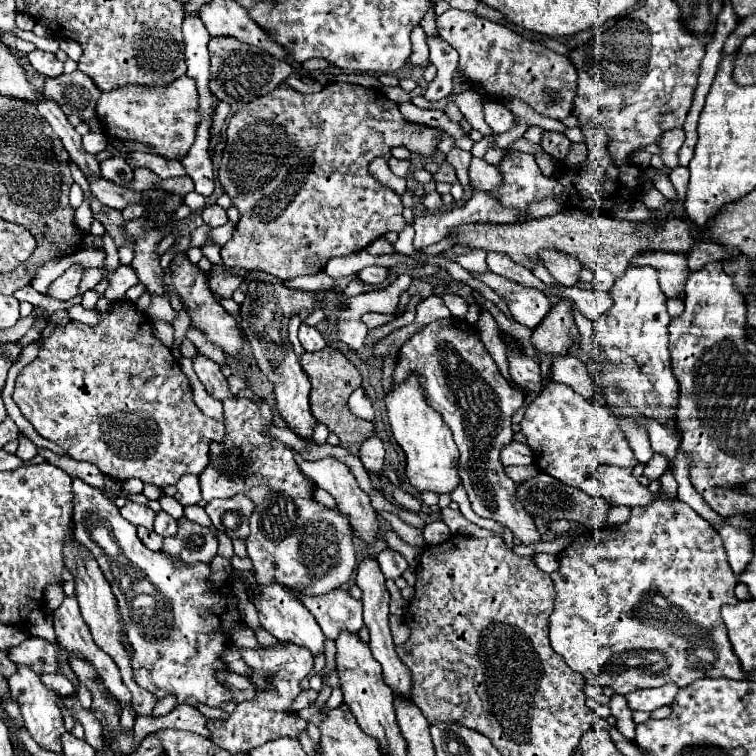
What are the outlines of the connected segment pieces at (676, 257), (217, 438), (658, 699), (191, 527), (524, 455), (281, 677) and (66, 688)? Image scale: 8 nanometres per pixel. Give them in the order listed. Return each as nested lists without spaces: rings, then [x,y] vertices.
[[[644,251],[636,257],[632,257],[630,265],[650,265],[650,267],[658,269],[658,281],[660,281],[662,293],[666,297],[680,297],[684,293],[684,283],[688,277],[684,253]]]
[[[124,299],[120,301],[112,301],[110,303],[110,309],[104,311],[104,321],[96,327],[90,327],[90,325],[82,325],[82,323],[76,323],[76,321],[70,321],[68,325],[58,325],[52,335],[40,343],[40,353],[38,357],[26,365],[20,373],[18,373],[18,379],[16,379],[16,389],[14,389],[14,401],[16,405],[20,407],[22,415],[34,425],[36,433],[48,441],[54,441],[58,443],[60,447],[64,447],[72,459],[76,461],[88,461],[92,465],[96,465],[104,475],[108,475],[110,479],[114,481],[126,481],[126,479],[140,479],[142,483],[150,483],[150,485],[156,485],[160,489],[168,487],[168,485],[176,485],[178,479],[186,473],[196,473],[200,475],[202,469],[206,469],[206,463],[210,463],[210,443],[222,443],[224,441],[224,435],[226,435],[226,429],[224,429],[224,423],[220,421],[214,421],[210,417],[206,417],[194,403],[192,399],[192,387],[188,383],[188,377],[182,373],[178,361],[174,359],[174,355],[170,353],[170,349],[166,345],[162,345],[160,339],[156,339],[152,335],[152,321],[148,315],[142,315],[134,303],[128,303]]]
[[[670,683],[670,685],[658,687],[658,689],[638,689],[634,693],[628,693],[626,701],[632,711],[648,711],[650,713],[658,707],[670,705],[674,701],[676,693],[678,693],[678,687]]]
[[[182,517],[178,519],[178,535],[166,537],[162,551],[186,565],[194,565],[198,561],[210,563],[216,557],[216,549],[218,541],[208,527]]]
[[[512,441],[510,445],[506,445],[502,449],[502,465],[508,467],[508,465],[530,465],[534,463],[534,455],[532,455],[532,449],[524,443],[518,443],[518,441]]]
[[[280,643],[272,649],[244,649],[242,651],[244,661],[254,669],[252,677],[248,677],[256,689],[258,697],[252,701],[238,703],[236,711],[230,715],[228,721],[208,721],[208,729],[212,733],[210,741],[214,741],[220,749],[230,751],[232,755],[248,753],[250,749],[274,739],[274,737],[262,737],[262,735],[290,735],[296,737],[302,729],[306,729],[306,721],[298,717],[298,713],[286,711],[288,705],[296,699],[300,693],[300,681],[312,673],[314,659],[312,653],[304,647],[292,645],[292,643]]]
[[[42,675],[42,681],[62,697],[70,697],[76,691],[72,681],[66,679],[64,675]]]

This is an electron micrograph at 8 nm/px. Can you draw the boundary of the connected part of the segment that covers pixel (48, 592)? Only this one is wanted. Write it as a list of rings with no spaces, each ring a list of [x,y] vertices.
[[[56,583],[46,585],[46,589],[44,589],[44,603],[46,603],[48,609],[52,609],[52,611],[58,609],[58,605],[62,603],[62,599],[64,599],[64,593],[58,591],[58,585]]]

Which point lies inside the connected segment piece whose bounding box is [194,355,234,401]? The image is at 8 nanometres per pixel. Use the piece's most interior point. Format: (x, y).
(208, 372)

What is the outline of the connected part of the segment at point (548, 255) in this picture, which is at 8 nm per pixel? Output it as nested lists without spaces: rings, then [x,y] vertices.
[[[542,251],[542,261],[546,269],[552,273],[554,279],[558,279],[560,285],[572,287],[578,281],[578,273],[582,271],[582,265],[574,261],[574,257],[566,257],[564,253],[558,251]]]

